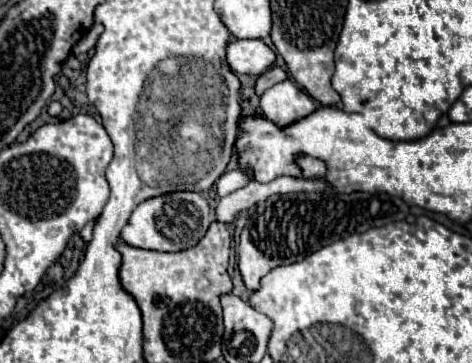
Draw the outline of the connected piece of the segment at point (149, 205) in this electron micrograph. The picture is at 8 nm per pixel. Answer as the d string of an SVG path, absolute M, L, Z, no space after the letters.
M170 192L164 196L148 198L138 204L128 224L122 228L122 240L134 248L180 252L196 246L210 226L210 206L198 192Z

